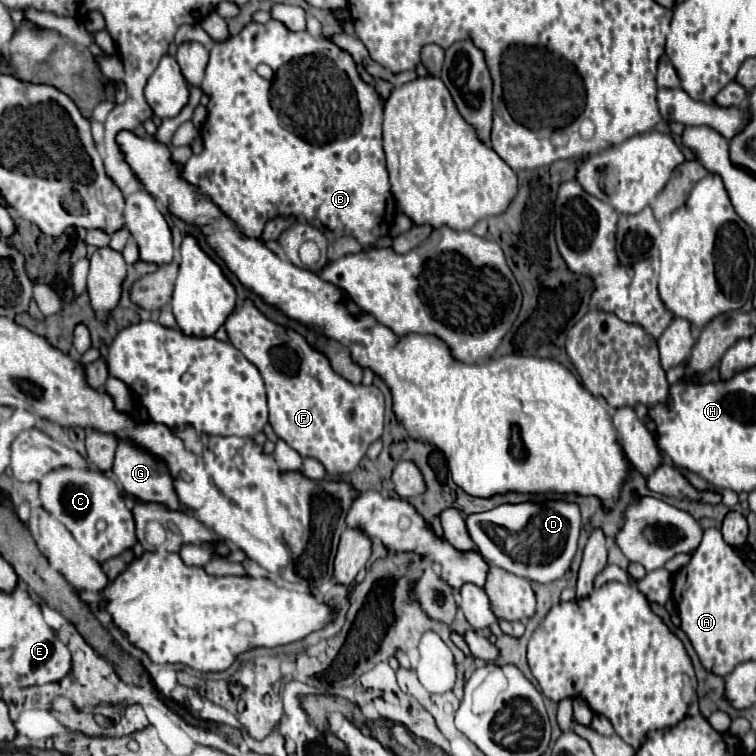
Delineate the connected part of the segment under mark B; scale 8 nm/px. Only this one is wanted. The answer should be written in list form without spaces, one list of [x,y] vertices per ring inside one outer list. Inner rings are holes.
[[[274,19],[264,25],[248,23],[238,35],[214,43],[202,91],[210,97],[206,105],[208,117],[200,129],[204,151],[186,161],[184,179],[192,181],[192,185],[200,185],[248,237],[262,235],[264,241],[278,239],[280,233],[290,227],[290,219],[286,217],[306,219],[312,227],[320,229],[328,241],[348,235],[360,245],[372,245],[380,233],[388,235],[396,214],[396,202],[390,193],[382,155],[384,99],[372,85],[360,79],[350,53],[324,37],[312,37],[308,31],[294,33]],[[260,63],[278,67],[272,81],[256,73]]]

